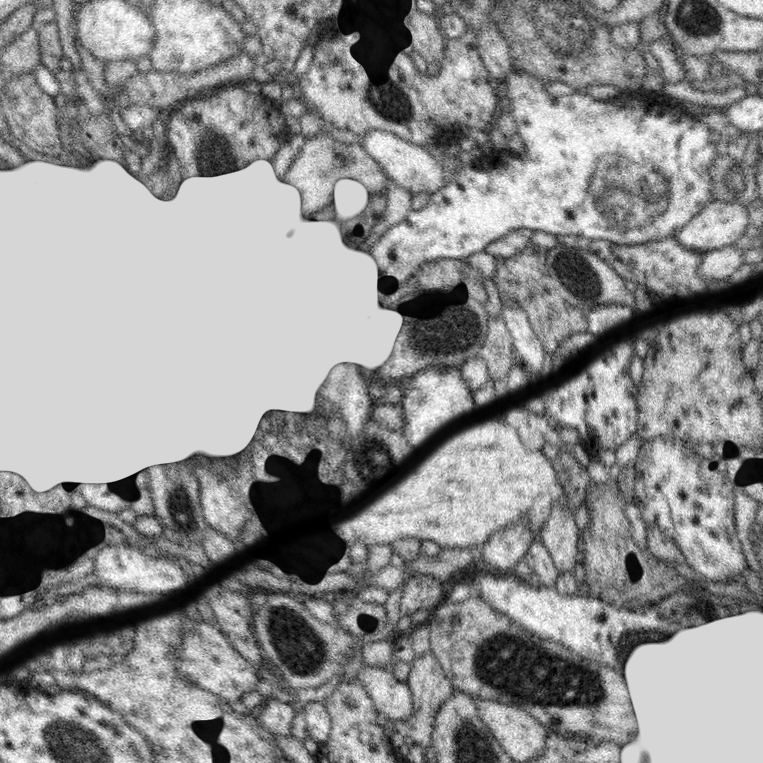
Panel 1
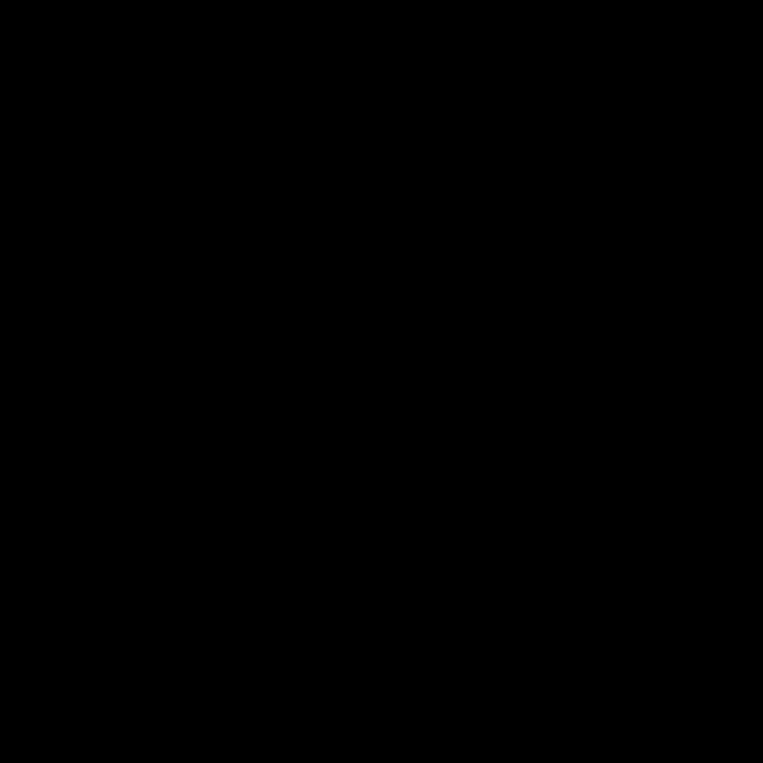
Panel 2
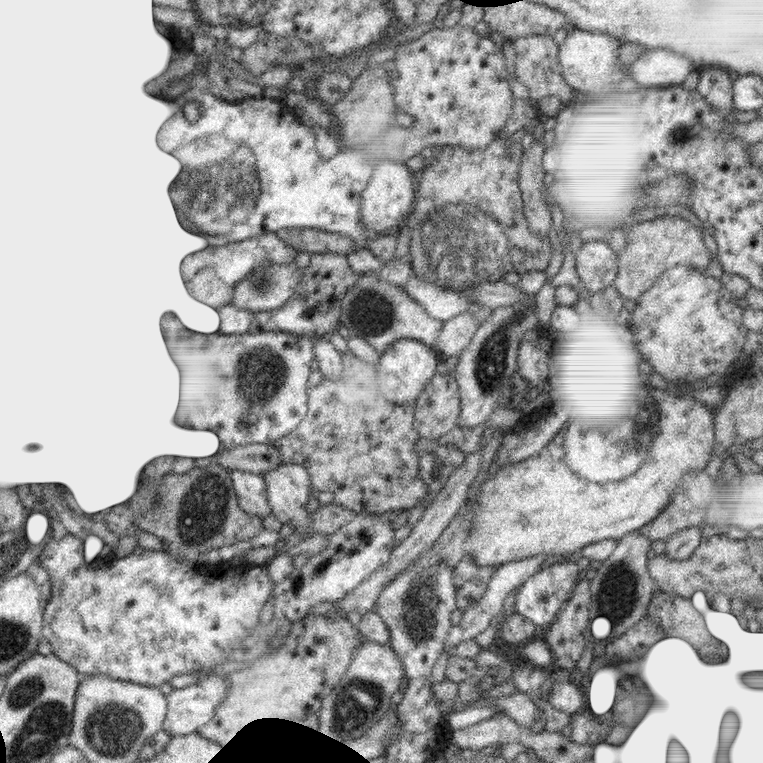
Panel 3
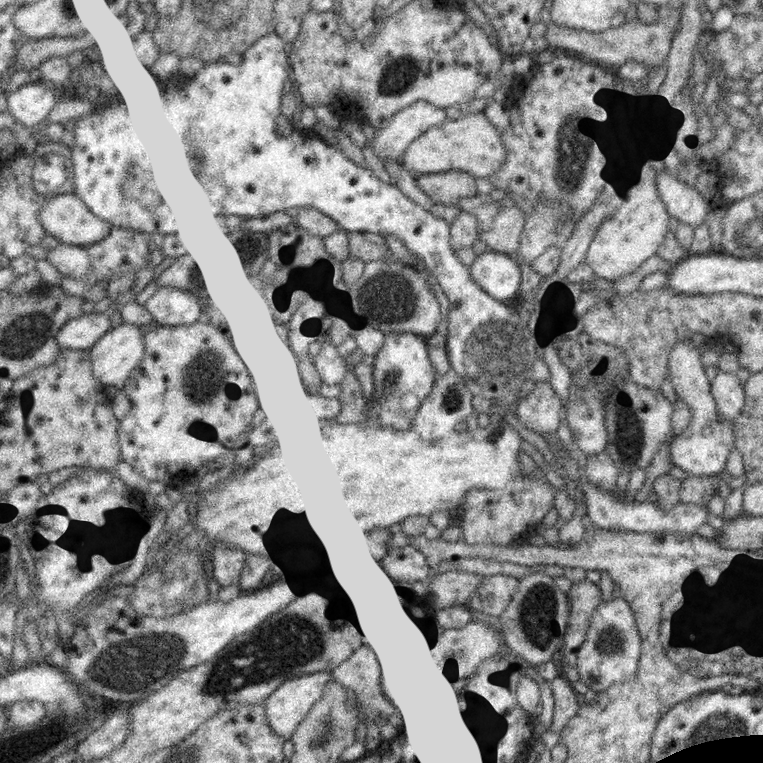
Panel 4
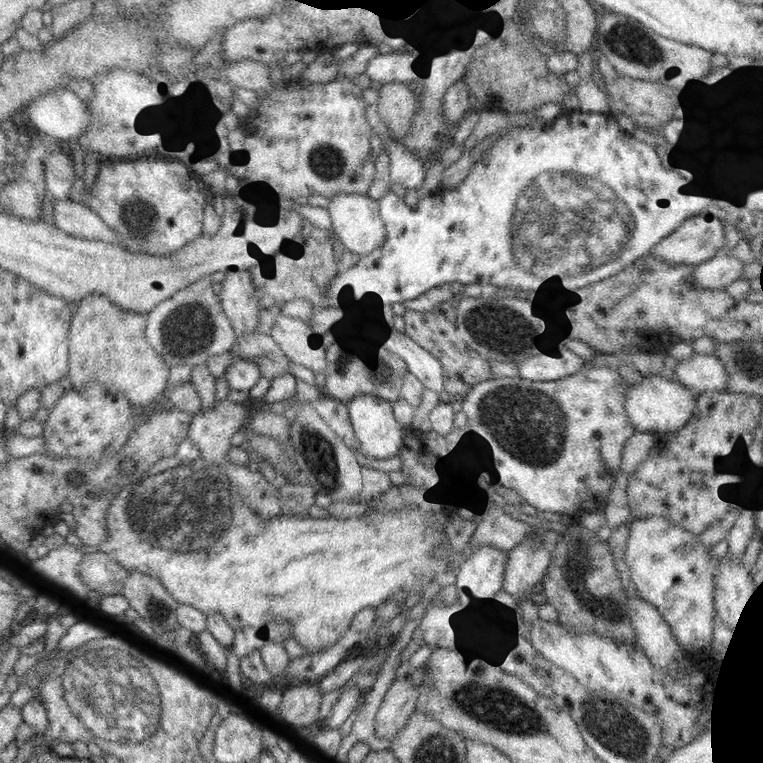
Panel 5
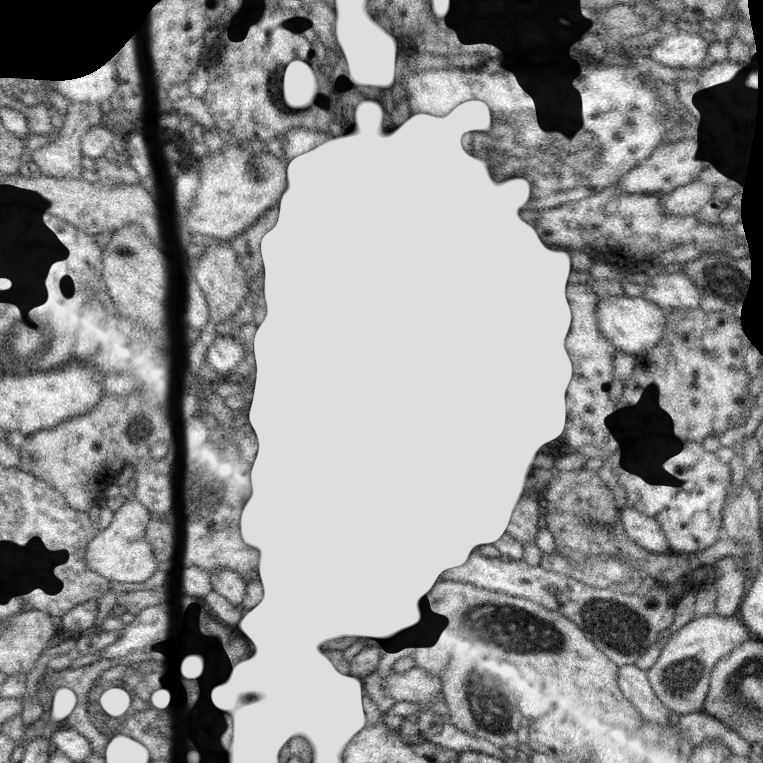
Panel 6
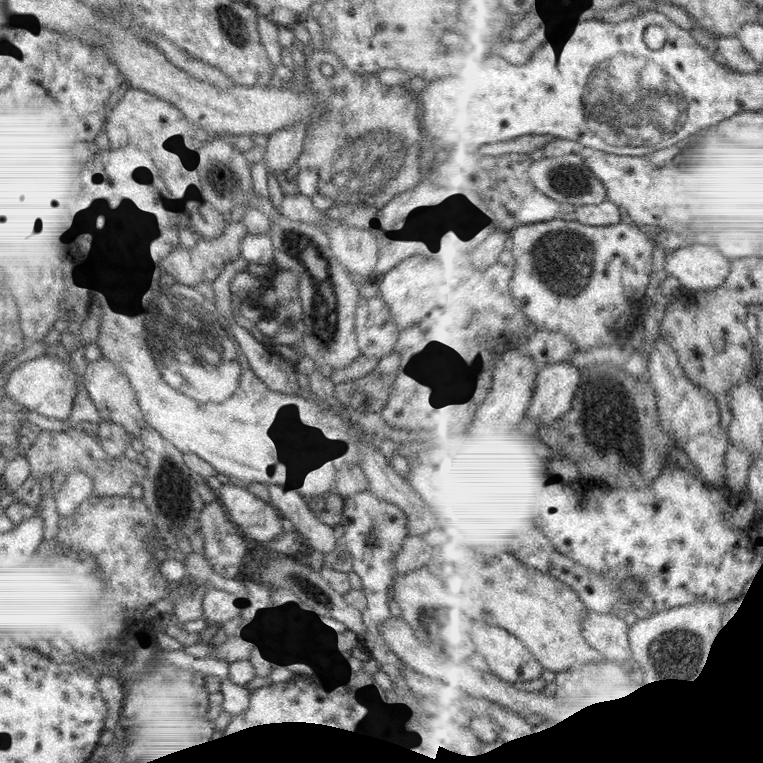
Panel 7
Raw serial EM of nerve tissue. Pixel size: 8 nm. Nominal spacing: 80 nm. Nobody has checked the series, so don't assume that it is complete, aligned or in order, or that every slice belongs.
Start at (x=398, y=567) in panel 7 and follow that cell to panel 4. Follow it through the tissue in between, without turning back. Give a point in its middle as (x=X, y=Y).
(x=362, y=673)

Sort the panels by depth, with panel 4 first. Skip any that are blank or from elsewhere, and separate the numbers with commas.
4, 1, 6, 5, 7, 3

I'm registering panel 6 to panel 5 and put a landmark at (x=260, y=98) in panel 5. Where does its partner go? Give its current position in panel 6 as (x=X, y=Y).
(x=220, y=34)

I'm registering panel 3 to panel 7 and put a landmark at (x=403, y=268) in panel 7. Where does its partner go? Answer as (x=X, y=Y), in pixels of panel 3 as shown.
(x=418, y=352)

